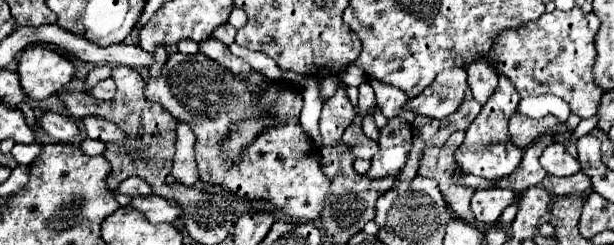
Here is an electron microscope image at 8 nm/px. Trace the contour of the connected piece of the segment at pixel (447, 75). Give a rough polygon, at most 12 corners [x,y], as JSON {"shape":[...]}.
{"shape":[[452,68],[416,98],[410,110],[446,118],[468,90],[464,68]]}

